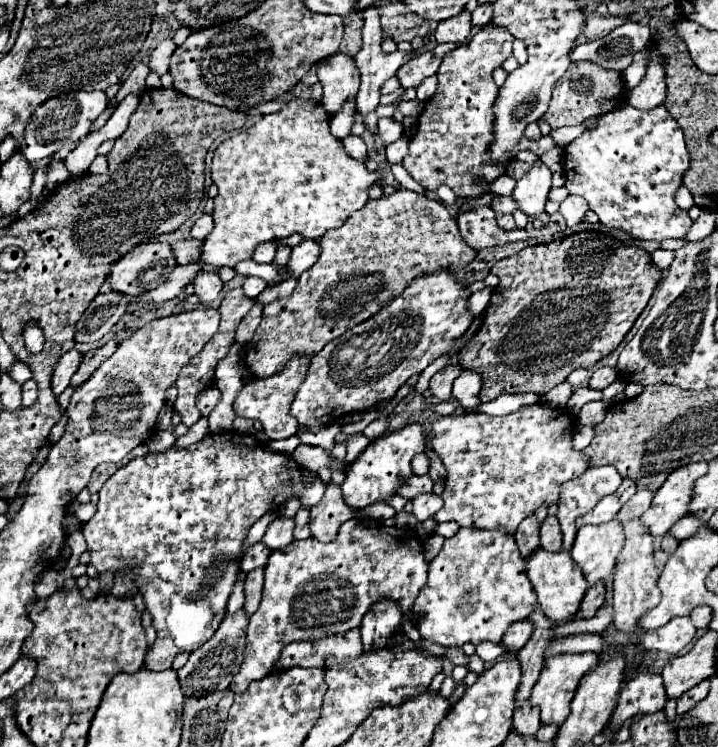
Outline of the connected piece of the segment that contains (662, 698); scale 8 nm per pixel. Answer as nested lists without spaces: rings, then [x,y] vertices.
[[[642,671],[628,679],[618,695],[618,705],[610,719],[610,727],[616,731],[634,715],[656,713],[666,703],[666,691],[662,677],[656,673]]]

